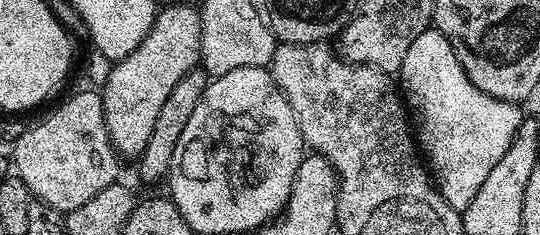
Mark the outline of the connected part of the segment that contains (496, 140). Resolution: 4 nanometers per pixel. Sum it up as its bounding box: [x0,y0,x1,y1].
[398,26,524,212]

